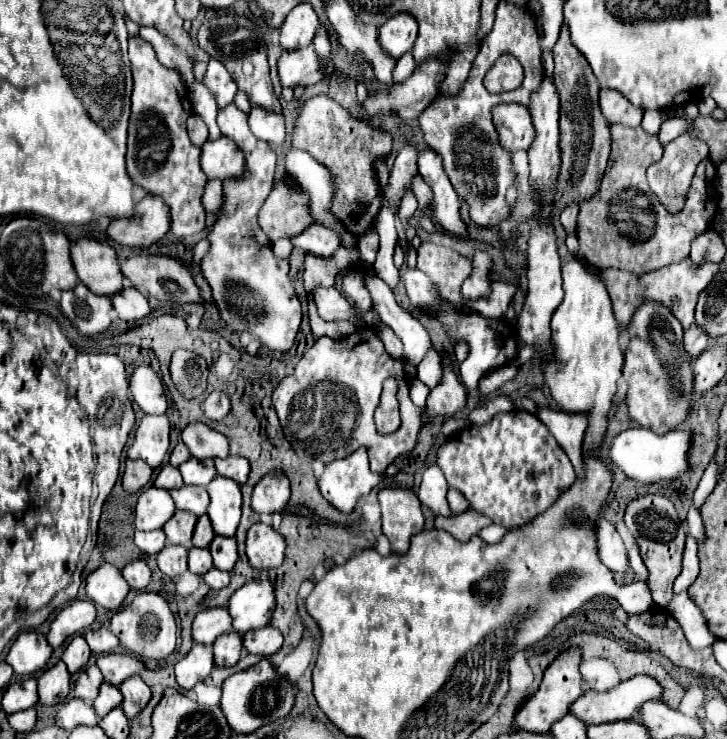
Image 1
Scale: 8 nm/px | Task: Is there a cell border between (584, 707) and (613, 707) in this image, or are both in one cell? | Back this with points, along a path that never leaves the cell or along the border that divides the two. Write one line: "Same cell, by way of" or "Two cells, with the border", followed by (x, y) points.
Same cell, by way of (598, 701)

